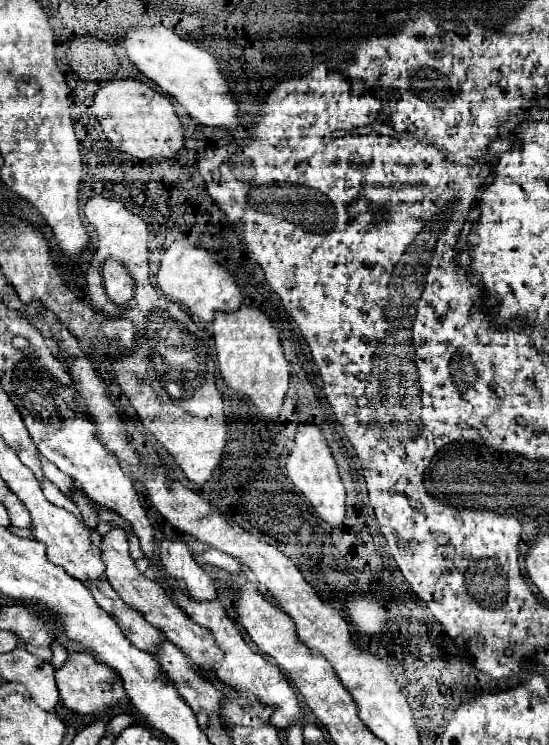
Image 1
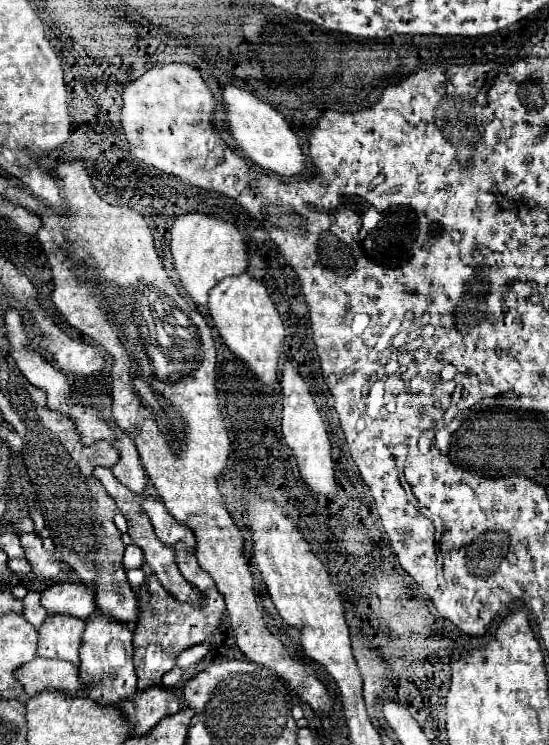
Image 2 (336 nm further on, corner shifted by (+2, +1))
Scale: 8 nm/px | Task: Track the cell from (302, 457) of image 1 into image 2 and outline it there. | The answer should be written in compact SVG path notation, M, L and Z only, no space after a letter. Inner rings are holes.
M285 362L281 386L283 386L281 430L283 430L285 444L293 450L295 460L297 460L297 468L301 472L301 478L309 486L309 490L313 494L331 498L331 496L337 494L337 480L335 480L335 466L333 466L333 458L331 458L331 444L329 444L329 438L327 438L325 422L323 422L323 418L321 418L321 414L315 406L315 400L313 400L309 388L307 388L307 384L303 382L299 372L289 362Z

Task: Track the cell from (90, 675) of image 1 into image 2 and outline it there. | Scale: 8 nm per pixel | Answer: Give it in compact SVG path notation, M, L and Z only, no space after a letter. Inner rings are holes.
M47 616L39 628L37 654L43 658L59 658L79 666L79 648L83 644L85 620L71 616Z

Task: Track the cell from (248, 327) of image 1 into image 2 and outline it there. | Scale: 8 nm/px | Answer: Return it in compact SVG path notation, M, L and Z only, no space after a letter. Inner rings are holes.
M249 274L225 278L209 292L209 314L227 348L237 358L245 360L263 384L275 384L277 378L269 376L279 368L279 356L285 342L285 326L269 298L267 288Z

